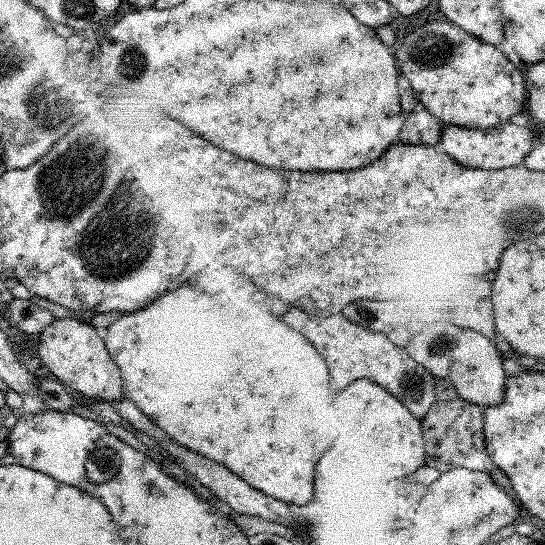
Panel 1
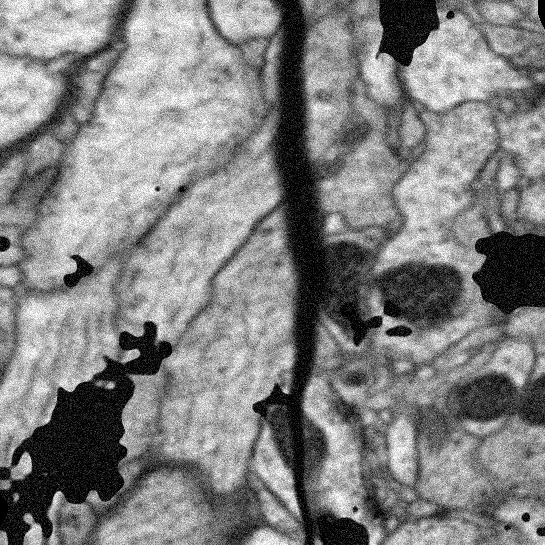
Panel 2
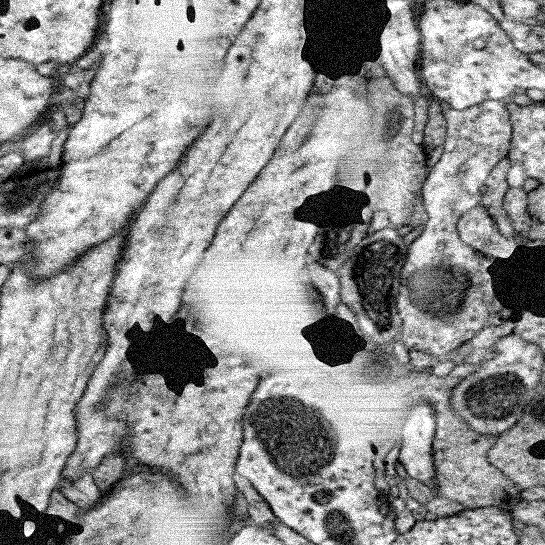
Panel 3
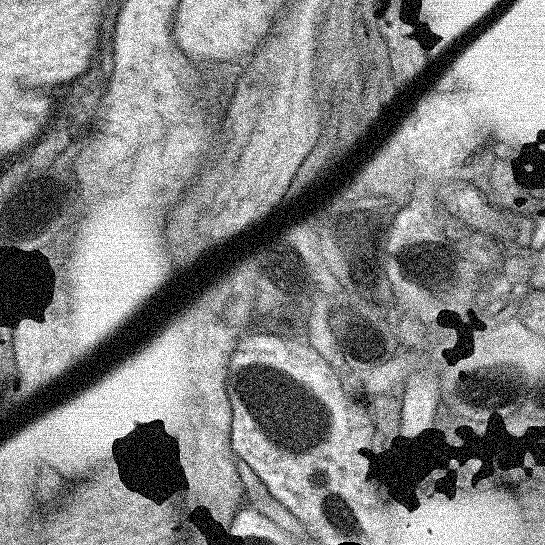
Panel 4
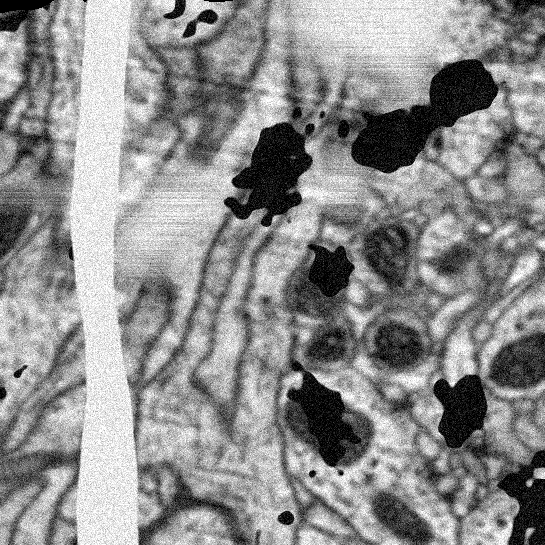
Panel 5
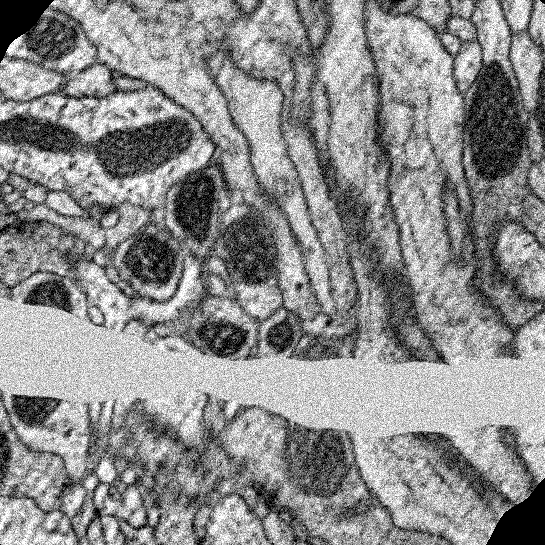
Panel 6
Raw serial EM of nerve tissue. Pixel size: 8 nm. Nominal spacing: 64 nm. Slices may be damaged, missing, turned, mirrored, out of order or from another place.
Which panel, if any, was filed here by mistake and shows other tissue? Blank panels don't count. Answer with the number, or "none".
1

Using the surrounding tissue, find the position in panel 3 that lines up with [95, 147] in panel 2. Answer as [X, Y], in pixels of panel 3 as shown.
[82, 148]

